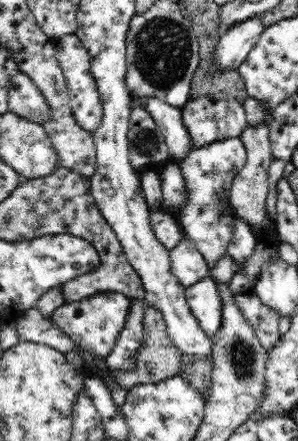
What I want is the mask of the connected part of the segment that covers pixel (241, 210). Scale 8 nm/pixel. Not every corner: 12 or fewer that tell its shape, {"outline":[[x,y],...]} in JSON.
{"outline":[[268,122],[240,134],[246,164],[229,192],[237,217],[258,238],[275,158]]}

